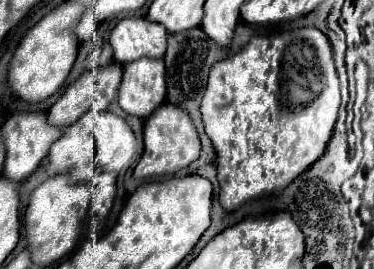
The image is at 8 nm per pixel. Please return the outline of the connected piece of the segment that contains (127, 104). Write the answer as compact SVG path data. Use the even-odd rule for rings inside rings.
M142 57L124 65L118 103L128 115L146 119L166 99L166 69L162 59Z

